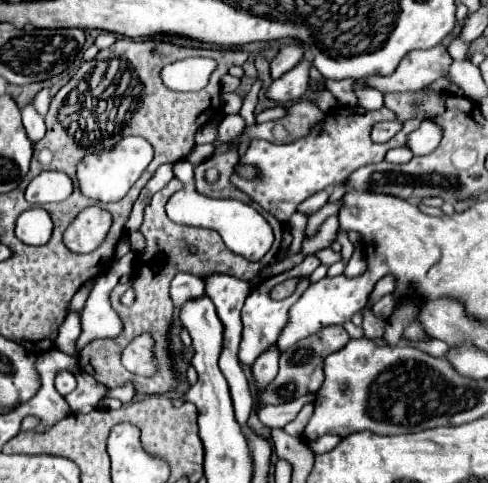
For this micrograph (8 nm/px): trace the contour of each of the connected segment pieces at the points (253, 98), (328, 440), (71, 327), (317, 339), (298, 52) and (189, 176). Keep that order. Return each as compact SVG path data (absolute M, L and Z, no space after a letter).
M258 79L253 85L253 89L247 93L245 101L243 101L243 107L239 113L243 113L243 119L247 121L247 125L253 125L255 123L255 115L253 115L253 109L257 105L257 93L260 92L262 86L262 81Z
M324 435L319 438L319 441L309 443L309 447L311 447L315 453L327 453L337 447L337 443L339 443L341 439L341 437L336 435Z
M69 313L63 327L59 329L55 347L71 357L79 357L79 349L77 349L79 335L81 335L81 313Z
M325 327L325 331L319 331L317 335L311 335L311 337L303 339L303 341L295 343L295 347L287 349L281 355L279 375L277 375L275 383L271 387L267 387L267 391L263 393L263 403L267 403L267 405L287 403L287 401L293 401L293 399L297 399L301 395L307 395L311 391L319 391L319 387L325 381L325 371L323 371L325 357L339 351L349 341L351 341L351 337L343 327Z
M289 43L289 45L285 45L285 47L277 53L277 57L271 61L271 75L273 75L273 79L277 79L277 77L281 77L283 73L291 71L301 59L303 59L303 47L301 47L299 43Z
M177 161L173 173L181 183L193 183L194 166L189 161Z

